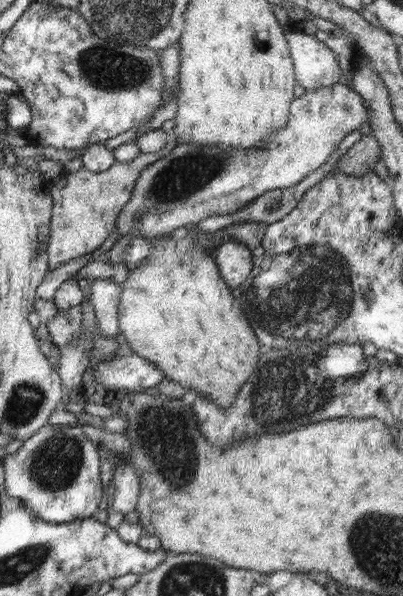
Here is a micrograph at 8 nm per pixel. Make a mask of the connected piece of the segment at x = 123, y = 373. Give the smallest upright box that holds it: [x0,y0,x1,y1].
[93,354,165,391]

